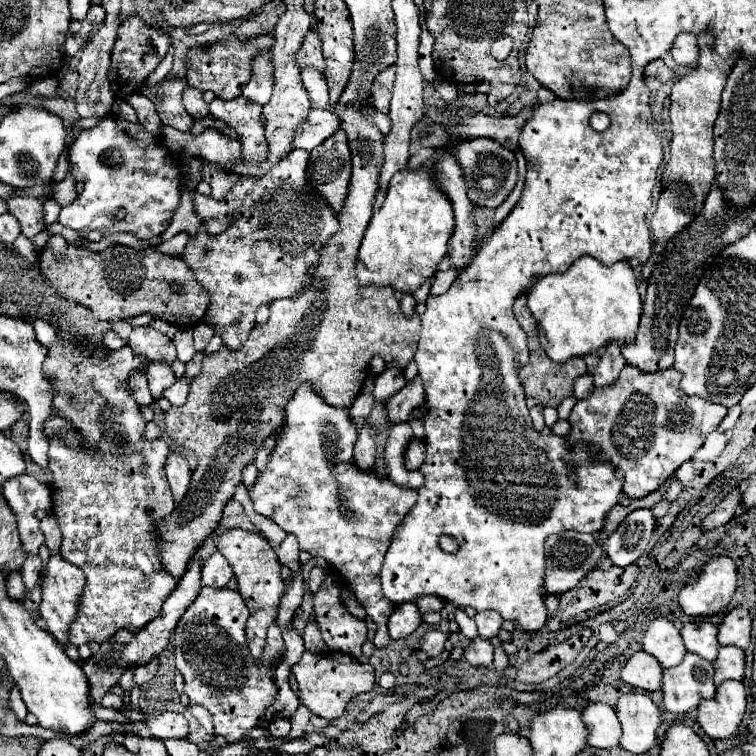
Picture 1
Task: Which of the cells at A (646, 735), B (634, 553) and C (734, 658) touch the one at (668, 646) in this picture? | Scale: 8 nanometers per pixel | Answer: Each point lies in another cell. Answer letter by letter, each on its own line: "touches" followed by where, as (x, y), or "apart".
A: apart
B: apart
C: apart

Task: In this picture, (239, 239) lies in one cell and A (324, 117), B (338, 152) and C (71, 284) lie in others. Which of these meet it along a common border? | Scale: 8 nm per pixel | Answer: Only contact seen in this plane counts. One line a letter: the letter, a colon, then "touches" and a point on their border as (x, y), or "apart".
A: touches (303, 149)
B: touches (314, 189)
C: touches (199, 283)

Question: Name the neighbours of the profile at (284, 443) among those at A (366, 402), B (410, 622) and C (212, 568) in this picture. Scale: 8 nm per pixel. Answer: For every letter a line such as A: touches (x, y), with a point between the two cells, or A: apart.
A: touches (350, 417)
B: touches (386, 625)
C: apart

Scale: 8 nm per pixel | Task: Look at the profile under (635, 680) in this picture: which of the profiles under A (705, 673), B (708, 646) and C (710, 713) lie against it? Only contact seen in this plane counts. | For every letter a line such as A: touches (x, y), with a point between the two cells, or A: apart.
A: touches (661, 679)
B: apart
C: apart

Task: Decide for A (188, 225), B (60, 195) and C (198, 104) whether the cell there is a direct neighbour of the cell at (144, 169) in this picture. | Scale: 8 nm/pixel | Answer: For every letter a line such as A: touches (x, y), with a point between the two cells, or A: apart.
A: touches (172, 215)
B: touches (71, 203)
C: apart

